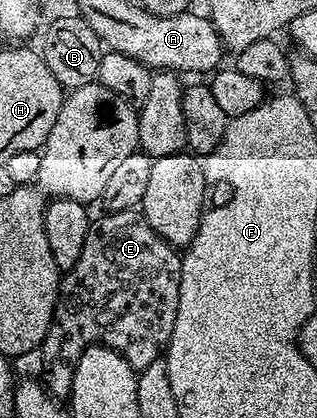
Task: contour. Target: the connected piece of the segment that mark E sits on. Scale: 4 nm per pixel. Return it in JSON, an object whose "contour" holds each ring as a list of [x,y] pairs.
{"contour":[[[139,209],[114,210],[101,213],[101,215],[101,218],[93,217],[89,221],[88,231],[86,232],[86,244],[82,244],[82,256],[78,260],[78,264],[74,264],[74,268],[67,271],[59,279],[56,291],[56,306],[52,309],[52,322],[48,325],[44,341],[39,345],[42,350],[42,356],[45,357],[44,373],[42,375],[44,388],[57,400],[67,399],[71,395],[72,381],[74,380],[74,372],[76,371],[78,360],[82,356],[82,352],[93,344],[103,344],[123,354],[124,358],[132,365],[133,370],[137,372],[145,370],[150,364],[161,361],[162,355],[168,349],[170,336],[174,332],[174,320],[178,316],[181,255],[178,253],[177,247],[170,245],[162,236],[158,236],[154,232],[154,228],[150,228],[150,224],[145,220],[143,213]]]}

